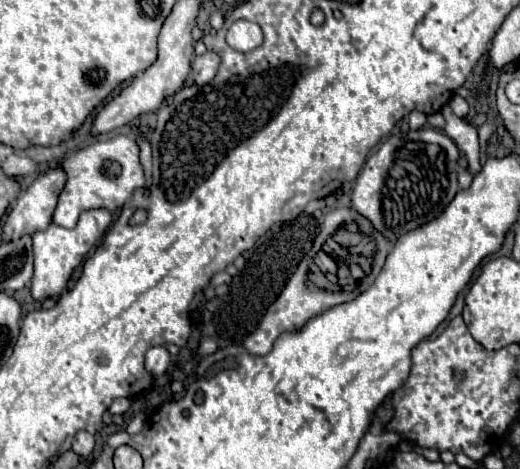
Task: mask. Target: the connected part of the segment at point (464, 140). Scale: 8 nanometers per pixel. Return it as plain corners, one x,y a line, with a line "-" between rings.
445,105
441,109
441,115
445,117
445,133
455,141
455,145
459,149
465,151
467,161
469,161
469,171
475,175
479,173
481,165
479,165
479,137
477,137
477,129
469,123
463,123
449,105

